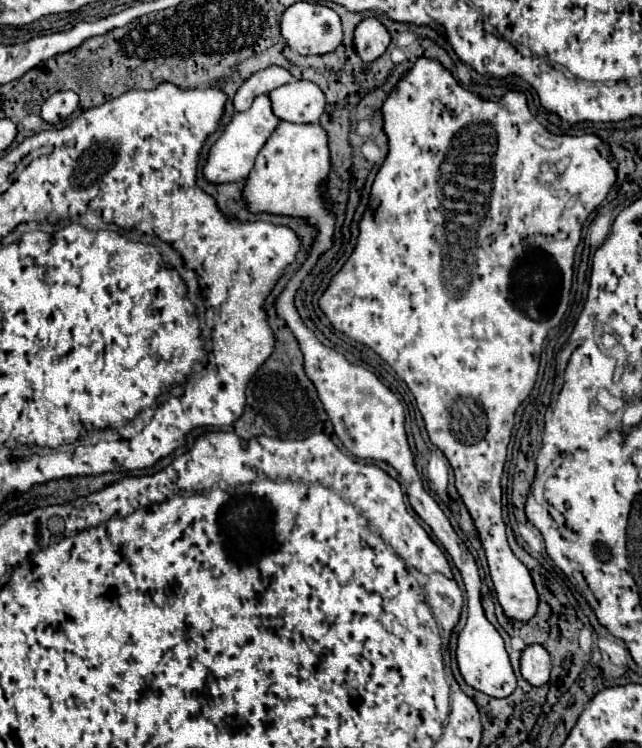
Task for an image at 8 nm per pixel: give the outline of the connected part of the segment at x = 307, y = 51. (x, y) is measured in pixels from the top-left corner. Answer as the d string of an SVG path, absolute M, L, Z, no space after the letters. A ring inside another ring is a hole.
M298 1L288 7L282 15L282 37L286 39L288 47L298 51L300 55L326 55L332 53L342 41L342 23L336 11L326 5L312 3L312 1Z

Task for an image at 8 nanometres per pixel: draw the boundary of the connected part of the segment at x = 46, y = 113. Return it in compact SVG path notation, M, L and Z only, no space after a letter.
M58 91L56 95L48 97L42 107L42 119L46 123L60 123L62 119L70 117L78 107L78 95L74 91Z

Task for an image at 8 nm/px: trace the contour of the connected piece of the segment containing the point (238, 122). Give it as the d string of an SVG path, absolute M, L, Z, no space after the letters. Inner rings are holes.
M268 95L256 97L248 111L234 115L234 119L224 129L224 135L212 145L210 157L204 165L204 177L210 183L232 183L232 181L246 179L254 167L256 155L260 153L264 143L270 139L270 135L276 131L278 123L280 123L280 119L276 119L276 115L272 111L270 97Z

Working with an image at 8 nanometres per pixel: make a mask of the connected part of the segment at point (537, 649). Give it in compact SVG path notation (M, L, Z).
M528 645L522 651L520 673L534 687L546 685L550 679L550 655L548 655L548 651L542 645Z

